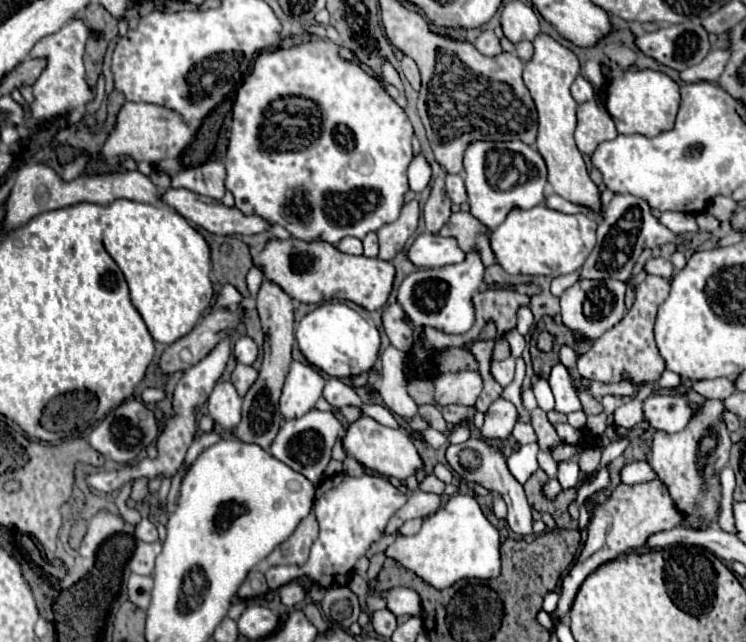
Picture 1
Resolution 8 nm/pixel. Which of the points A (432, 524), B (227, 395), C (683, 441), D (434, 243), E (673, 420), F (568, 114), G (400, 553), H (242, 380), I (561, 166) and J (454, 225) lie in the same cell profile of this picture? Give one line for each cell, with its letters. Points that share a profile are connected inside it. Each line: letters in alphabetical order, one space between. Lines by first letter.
A G
B
C
D
E
F I
H
J

